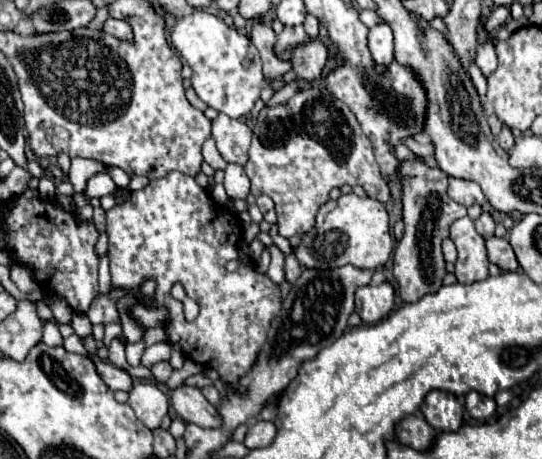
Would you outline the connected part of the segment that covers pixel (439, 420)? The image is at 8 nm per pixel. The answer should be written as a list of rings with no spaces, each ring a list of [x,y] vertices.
[[[431,391],[421,405],[421,413],[433,429],[455,431],[461,427],[463,405],[451,393]]]

